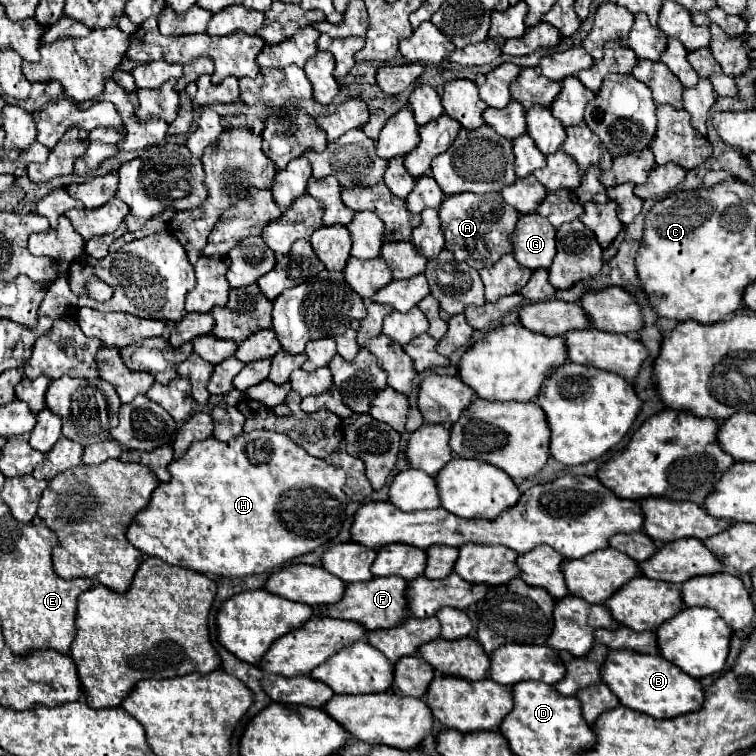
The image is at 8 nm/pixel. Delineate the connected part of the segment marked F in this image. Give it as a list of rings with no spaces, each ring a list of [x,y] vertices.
[[[374,577],[366,583],[352,583],[346,587],[346,593],[342,601],[328,605],[320,609],[322,615],[336,617],[336,619],[350,619],[362,623],[366,629],[392,629],[394,625],[400,625],[404,621],[404,615],[408,613],[408,599],[406,599],[406,581],[402,577]]]

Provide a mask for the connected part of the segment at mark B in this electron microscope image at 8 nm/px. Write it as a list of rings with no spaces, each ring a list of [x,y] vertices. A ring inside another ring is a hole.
[[[610,651],[602,667],[602,681],[610,691],[620,699],[628,709],[646,713],[656,719],[678,717],[684,713],[698,711],[704,703],[704,691],[698,679],[688,677],[682,669],[676,669],[670,661],[664,661],[660,655],[642,655],[632,651]]]

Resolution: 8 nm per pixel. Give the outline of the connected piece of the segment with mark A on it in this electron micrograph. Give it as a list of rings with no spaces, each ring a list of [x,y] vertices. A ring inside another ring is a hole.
[[[458,193],[444,199],[440,207],[442,231],[446,237],[446,249],[452,251],[458,263],[468,263],[472,269],[484,269],[494,265],[502,255],[512,253],[512,233],[516,229],[520,213],[510,207],[500,193]]]

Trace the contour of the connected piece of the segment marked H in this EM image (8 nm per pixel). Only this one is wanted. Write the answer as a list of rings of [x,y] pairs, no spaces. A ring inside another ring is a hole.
[[[250,431],[226,443],[214,437],[196,441],[182,459],[168,465],[168,471],[172,481],[154,489],[148,507],[128,527],[126,539],[144,555],[204,575],[246,577],[278,571],[292,559],[332,541],[346,521],[348,497],[342,491],[346,473],[324,459],[304,453],[282,433]]]

